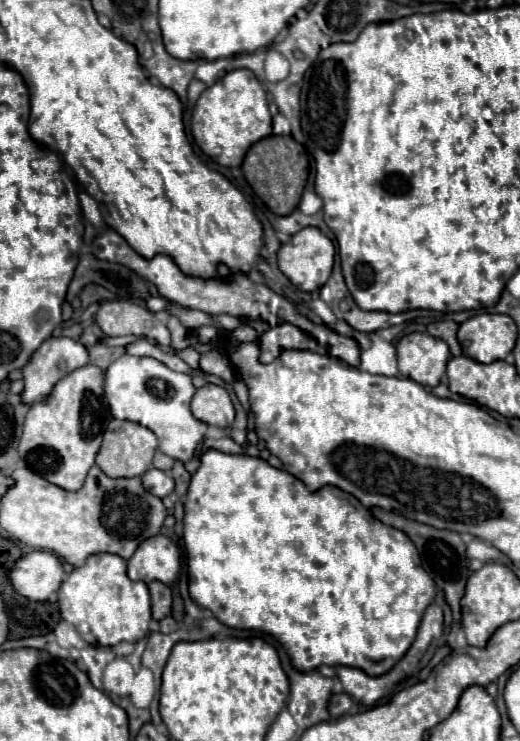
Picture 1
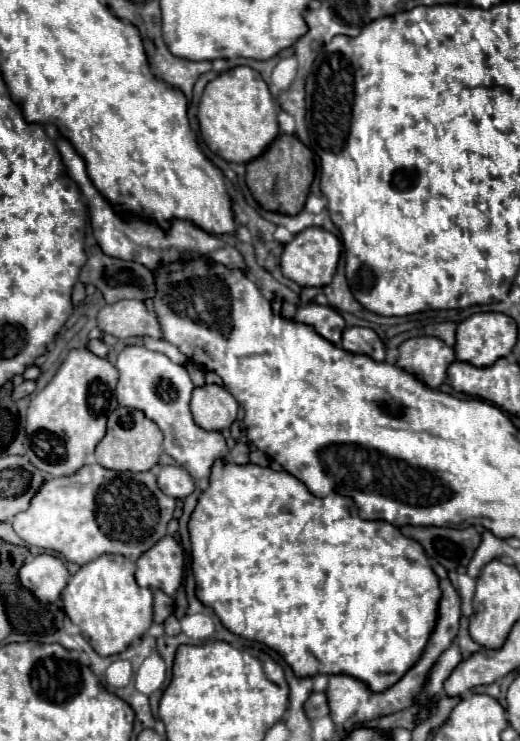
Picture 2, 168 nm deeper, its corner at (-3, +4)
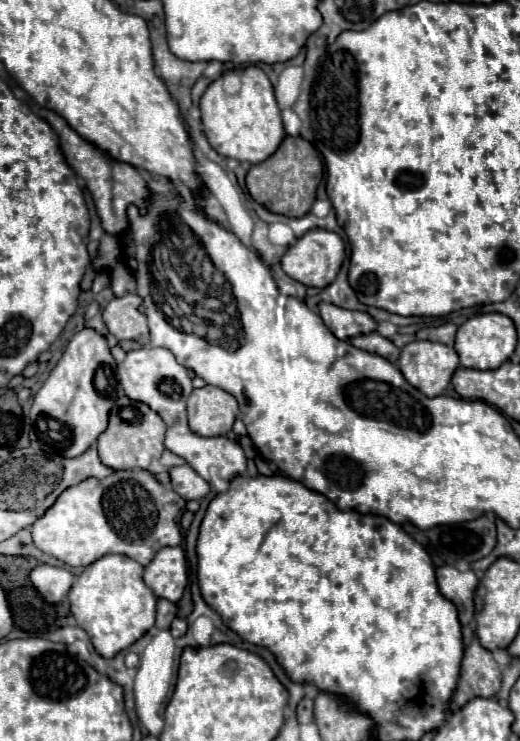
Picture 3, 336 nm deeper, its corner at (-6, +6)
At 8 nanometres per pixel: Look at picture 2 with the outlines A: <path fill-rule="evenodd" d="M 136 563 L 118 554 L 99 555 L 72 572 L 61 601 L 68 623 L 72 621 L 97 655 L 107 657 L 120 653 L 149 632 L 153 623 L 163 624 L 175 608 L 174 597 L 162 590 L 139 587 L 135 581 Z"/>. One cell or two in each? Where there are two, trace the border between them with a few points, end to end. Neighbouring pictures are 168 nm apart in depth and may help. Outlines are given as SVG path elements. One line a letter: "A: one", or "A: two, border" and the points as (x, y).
A: two, border (153, 590), (153, 606), (153, 622)

